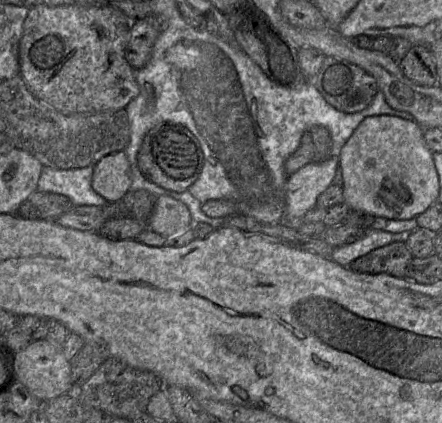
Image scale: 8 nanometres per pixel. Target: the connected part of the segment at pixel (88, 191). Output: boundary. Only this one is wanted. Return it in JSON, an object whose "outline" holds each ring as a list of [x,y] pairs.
{"outline":[[[43,166],[37,190],[64,194],[74,206],[104,206],[108,202],[92,188],[94,167],[58,169]]]}

